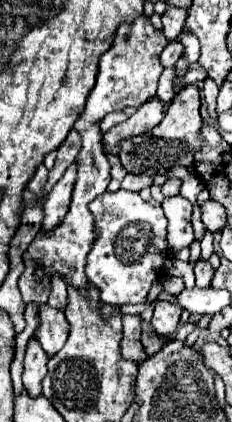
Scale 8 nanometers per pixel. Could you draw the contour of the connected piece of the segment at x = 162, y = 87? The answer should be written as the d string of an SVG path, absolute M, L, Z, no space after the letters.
M168 67L168 69L164 69L164 73L162 73L162 77L160 77L160 85L158 85L158 93L156 93L156 97L158 99L162 99L164 103L170 103L172 99L174 99L174 95L176 95L176 91L174 91L174 81L176 81L176 69L174 67Z

